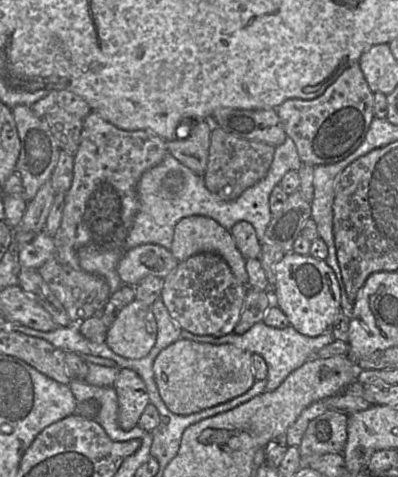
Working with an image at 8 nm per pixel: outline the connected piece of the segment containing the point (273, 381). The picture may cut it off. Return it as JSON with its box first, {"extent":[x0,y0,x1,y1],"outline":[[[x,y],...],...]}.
{"extent":[181,321,336,392],"outline":[[[263,321],[256,323],[247,332],[241,335],[233,332],[221,337],[210,335],[201,336],[192,334],[187,330],[182,330],[181,338],[215,345],[232,344],[237,348],[249,351],[253,354],[259,354],[265,360],[268,369],[265,392],[271,392],[277,389],[291,372],[301,367],[311,356],[315,355],[318,350],[336,340],[331,331],[326,331],[316,337],[310,337],[299,333],[291,325],[284,329],[277,329],[267,326]]]}

